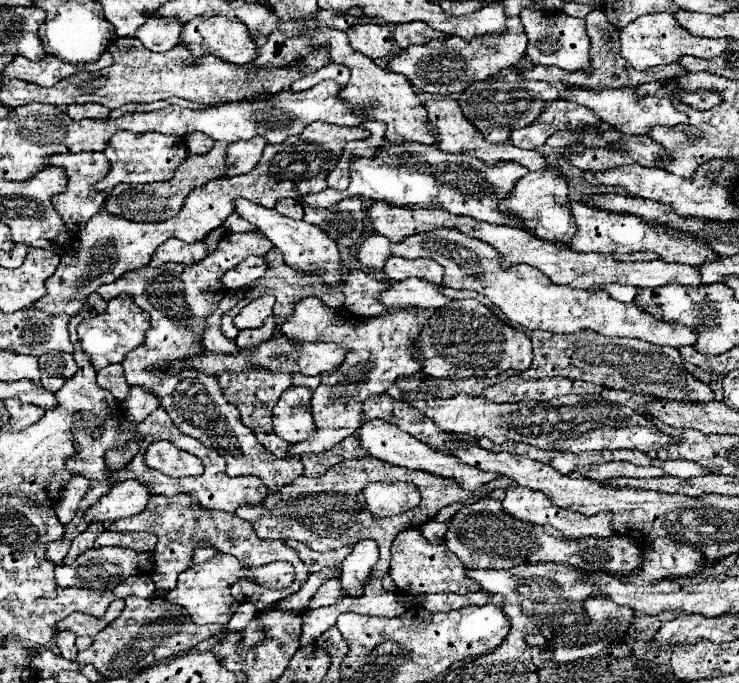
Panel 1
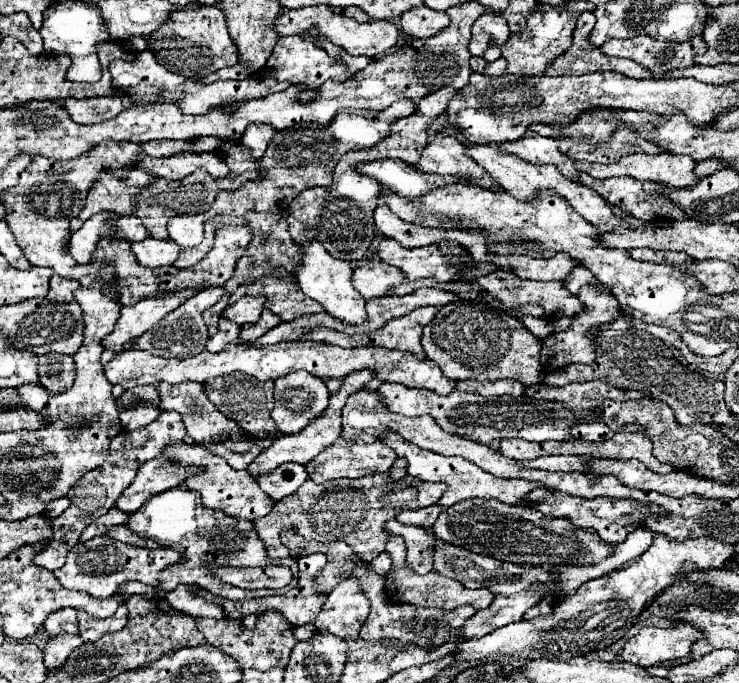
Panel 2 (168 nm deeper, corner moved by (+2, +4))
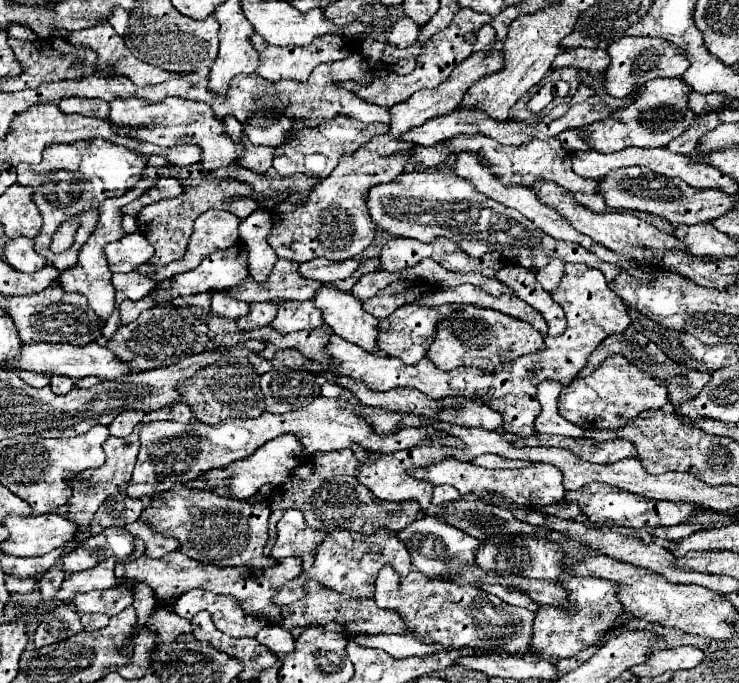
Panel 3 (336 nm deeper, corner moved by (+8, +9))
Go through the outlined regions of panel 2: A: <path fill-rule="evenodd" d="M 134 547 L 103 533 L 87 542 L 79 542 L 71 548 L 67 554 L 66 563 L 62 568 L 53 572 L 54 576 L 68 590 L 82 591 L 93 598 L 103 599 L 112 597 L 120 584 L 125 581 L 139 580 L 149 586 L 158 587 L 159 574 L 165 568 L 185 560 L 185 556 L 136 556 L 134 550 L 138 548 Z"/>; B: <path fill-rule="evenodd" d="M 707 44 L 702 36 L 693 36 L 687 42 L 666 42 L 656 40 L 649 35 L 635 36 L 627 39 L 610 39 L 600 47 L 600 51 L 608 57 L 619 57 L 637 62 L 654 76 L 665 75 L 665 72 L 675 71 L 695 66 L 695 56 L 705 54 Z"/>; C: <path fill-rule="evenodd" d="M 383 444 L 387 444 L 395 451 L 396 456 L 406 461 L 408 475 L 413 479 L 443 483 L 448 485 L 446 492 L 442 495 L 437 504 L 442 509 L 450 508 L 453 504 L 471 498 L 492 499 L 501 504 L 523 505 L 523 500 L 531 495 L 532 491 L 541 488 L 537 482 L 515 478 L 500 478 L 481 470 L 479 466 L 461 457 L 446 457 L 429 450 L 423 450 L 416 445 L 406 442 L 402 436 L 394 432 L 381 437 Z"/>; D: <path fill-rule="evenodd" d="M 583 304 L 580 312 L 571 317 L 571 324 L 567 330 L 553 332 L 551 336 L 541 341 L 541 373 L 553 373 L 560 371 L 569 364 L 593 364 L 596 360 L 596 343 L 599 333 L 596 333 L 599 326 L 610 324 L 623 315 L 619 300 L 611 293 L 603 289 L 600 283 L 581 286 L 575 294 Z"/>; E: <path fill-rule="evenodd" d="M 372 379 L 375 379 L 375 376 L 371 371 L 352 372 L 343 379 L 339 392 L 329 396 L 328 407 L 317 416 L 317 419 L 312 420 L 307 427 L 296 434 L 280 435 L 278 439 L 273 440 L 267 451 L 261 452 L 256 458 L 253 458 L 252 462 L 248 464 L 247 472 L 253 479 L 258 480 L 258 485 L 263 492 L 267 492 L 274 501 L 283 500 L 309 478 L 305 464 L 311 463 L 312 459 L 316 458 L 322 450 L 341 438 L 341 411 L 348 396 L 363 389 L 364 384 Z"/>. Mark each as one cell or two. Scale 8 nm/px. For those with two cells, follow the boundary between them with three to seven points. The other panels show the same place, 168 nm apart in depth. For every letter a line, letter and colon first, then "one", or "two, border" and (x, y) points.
A: one
B: one
C: one
D: one
E: two, border (304, 465), (295, 462), (282, 463), (274, 471), (264, 474), (258, 480)

